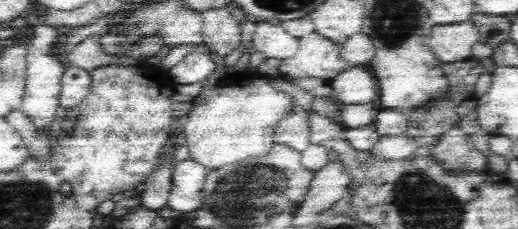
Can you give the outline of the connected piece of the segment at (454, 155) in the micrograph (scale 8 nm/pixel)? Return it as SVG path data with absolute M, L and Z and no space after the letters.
M460 127L451 129L448 133L440 136L436 145L432 145L429 152L428 158L430 160L440 164L444 172L454 174L454 176L482 172L487 169L486 156L476 149L469 135Z

